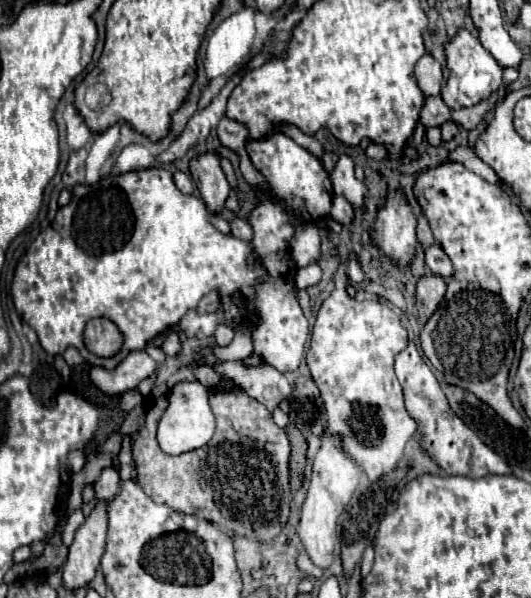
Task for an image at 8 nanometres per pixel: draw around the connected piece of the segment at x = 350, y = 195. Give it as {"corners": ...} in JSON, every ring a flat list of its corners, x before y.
{"corners":[[339,156,339,162,333,170,333,182,335,182,335,192,341,192,355,210,365,210,365,200,367,200,367,186,365,182,355,178,355,164,349,156]]}

